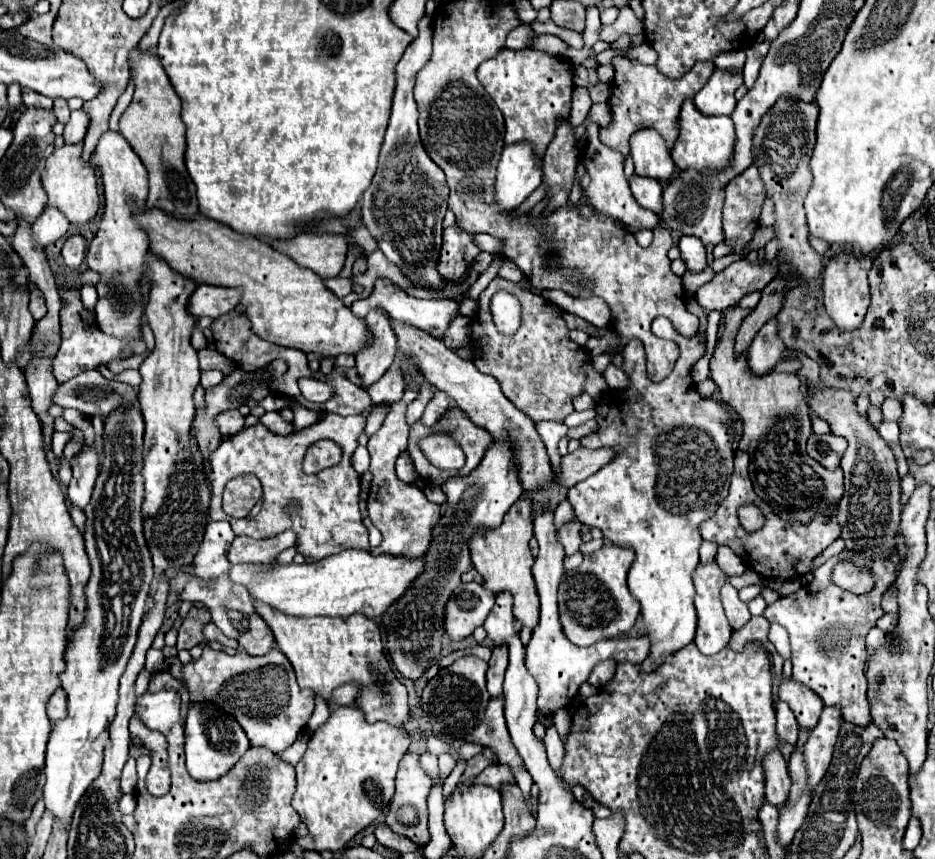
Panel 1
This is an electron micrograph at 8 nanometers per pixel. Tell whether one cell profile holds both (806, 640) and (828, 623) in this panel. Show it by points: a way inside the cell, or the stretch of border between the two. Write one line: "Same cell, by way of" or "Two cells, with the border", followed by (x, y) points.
Same cell, by way of (815, 628)

